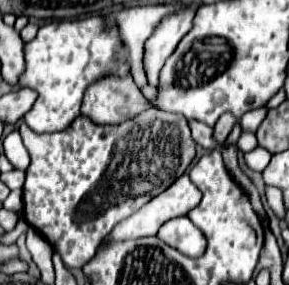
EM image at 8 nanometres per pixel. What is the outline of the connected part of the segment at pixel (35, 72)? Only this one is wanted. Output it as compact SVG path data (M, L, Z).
M89 17L81 21L53 21L39 29L37 37L25 43L25 71L19 77L19 87L31 87L39 93L33 109L25 115L25 123L37 133L55 133L69 127L69 123L79 115L81 99L85 87L107 73L127 75L129 67L125 63L117 65L113 61L115 53L127 57L127 49L119 41L117 31L103 31L101 17Z

